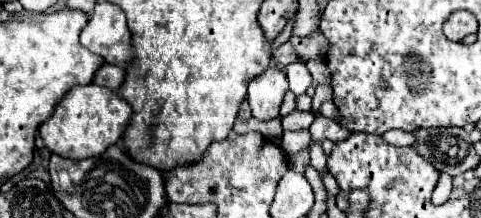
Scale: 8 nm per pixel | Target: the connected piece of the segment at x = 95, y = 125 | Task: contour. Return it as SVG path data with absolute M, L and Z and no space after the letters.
M89 83L83 87L73 87L65 93L63 101L57 103L53 115L39 127L39 135L51 153L79 161L97 157L109 145L115 145L121 139L129 119L131 105L127 101L117 97L117 93L107 87Z

